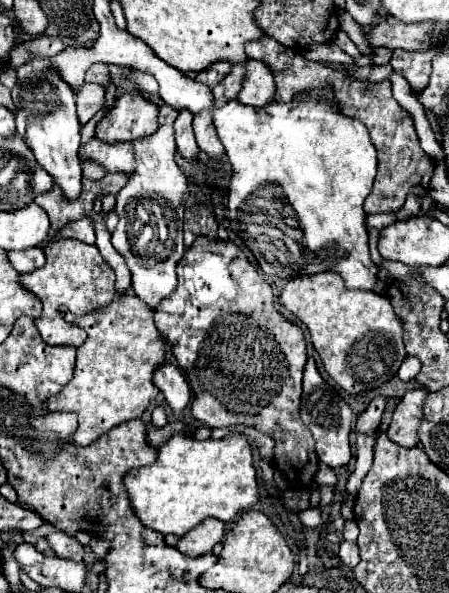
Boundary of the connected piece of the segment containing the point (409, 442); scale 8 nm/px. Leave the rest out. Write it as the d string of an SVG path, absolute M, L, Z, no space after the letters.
M414 388L404 394L388 426L390 440L406 448L412 448L418 444L418 426L422 424L422 410L428 394L430 392L426 388Z

